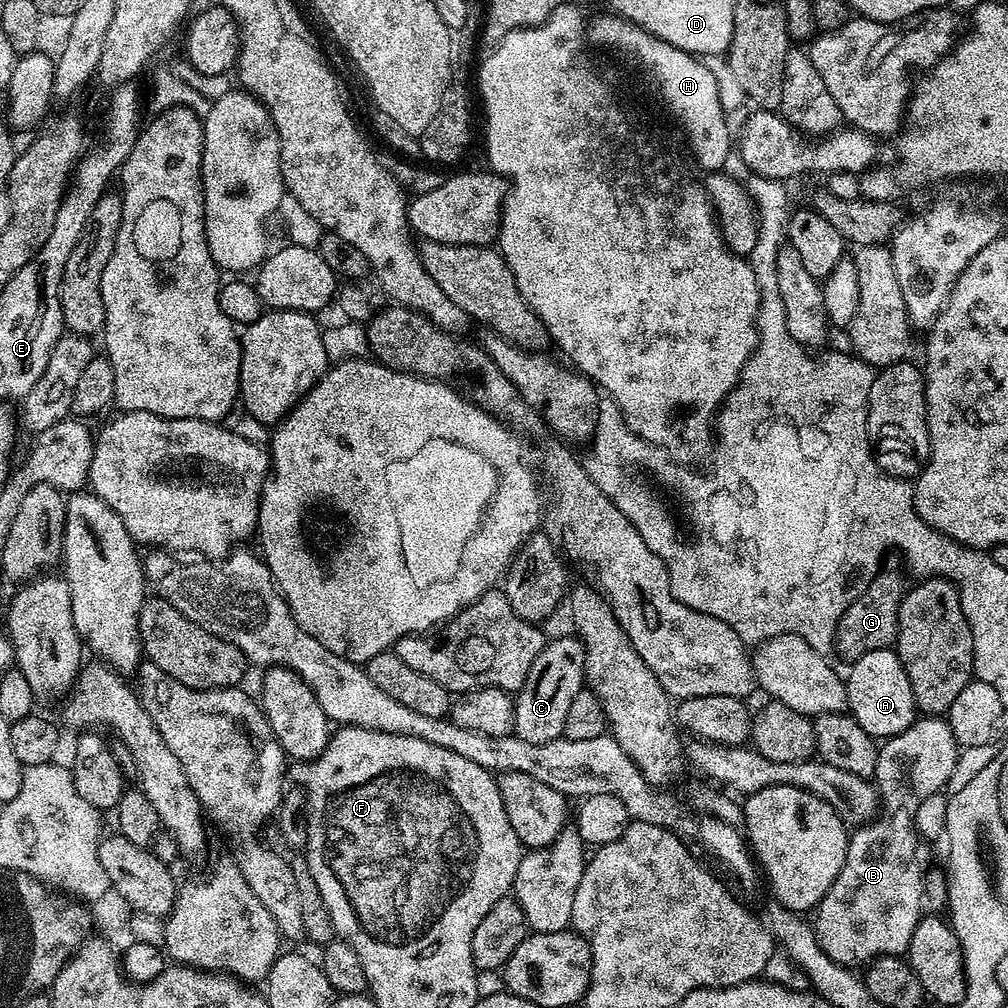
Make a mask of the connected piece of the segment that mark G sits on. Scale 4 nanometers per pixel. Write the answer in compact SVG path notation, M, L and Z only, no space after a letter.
M884 570L872 579L867 590L842 614L836 627L834 648L837 653L840 651L840 656L845 662L862 658L862 654L870 654L870 650L882 650L895 645L898 610L905 595L906 584L900 581L896 572Z

